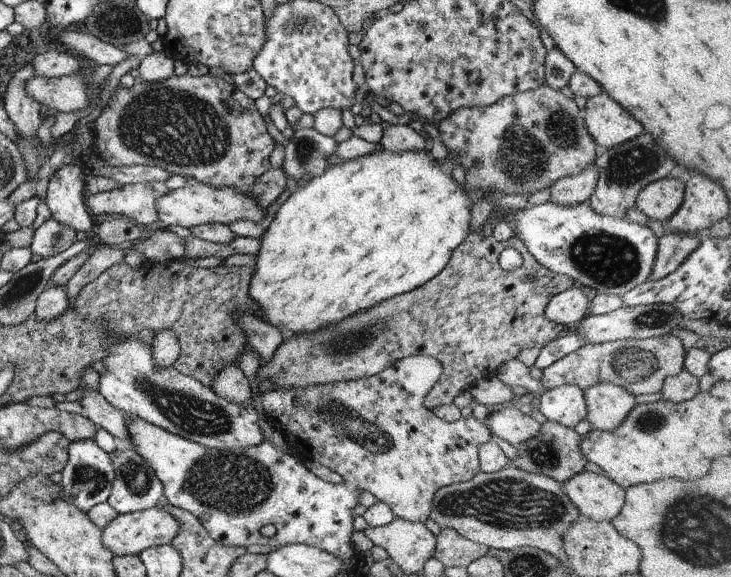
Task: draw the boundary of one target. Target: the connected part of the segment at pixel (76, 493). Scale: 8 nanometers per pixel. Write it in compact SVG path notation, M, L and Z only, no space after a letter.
M94 439L74 441L69 444L69 457L62 470L61 485L64 488L63 499L75 504L87 513L93 506L106 503L110 496L115 479L114 465L111 456L103 451Z

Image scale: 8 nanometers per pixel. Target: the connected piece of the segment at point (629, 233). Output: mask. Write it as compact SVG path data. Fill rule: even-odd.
M550 201L534 207L528 205L522 209L500 207L497 214L497 220L504 220L511 226L530 254L543 267L569 276L584 286L594 288L598 293L623 297L629 290L648 280L656 258L659 238L650 227L634 223L628 218L604 216L594 211L588 202L571 207L563 207Z

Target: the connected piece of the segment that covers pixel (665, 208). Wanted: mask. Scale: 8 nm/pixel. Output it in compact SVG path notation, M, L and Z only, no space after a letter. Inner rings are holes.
M664 177L647 184L638 193L635 206L648 218L664 223L680 208L684 191L685 184L678 177Z

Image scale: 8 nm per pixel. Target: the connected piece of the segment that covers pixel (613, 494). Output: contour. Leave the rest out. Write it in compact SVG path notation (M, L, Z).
M591 471L579 472L563 483L563 488L580 514L595 521L611 521L625 501L626 488Z

